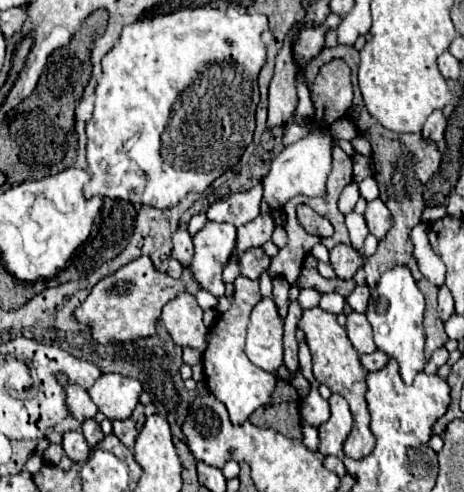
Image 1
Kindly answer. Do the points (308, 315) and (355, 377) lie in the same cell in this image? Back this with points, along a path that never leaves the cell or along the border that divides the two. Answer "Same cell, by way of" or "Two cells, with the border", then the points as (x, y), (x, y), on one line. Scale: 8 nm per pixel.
Same cell, by way of (323, 327), (342, 373)

